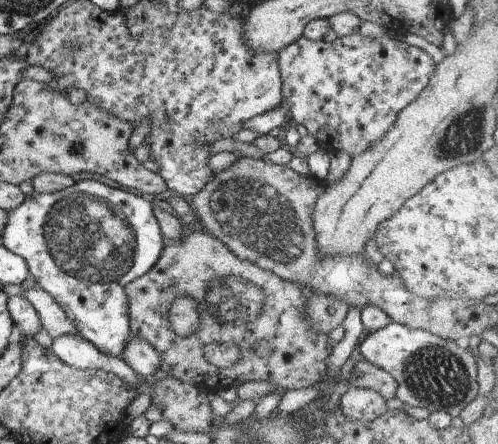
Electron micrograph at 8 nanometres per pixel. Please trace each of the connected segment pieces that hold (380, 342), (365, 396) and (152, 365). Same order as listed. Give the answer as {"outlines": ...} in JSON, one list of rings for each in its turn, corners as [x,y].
{"outlines":[[[[391,322],[376,332],[368,333],[358,345],[365,361],[381,368],[397,382],[395,397],[401,402],[401,405],[425,408],[429,413],[442,411],[452,418],[457,417],[458,413],[476,397],[478,386],[474,356],[467,350],[459,348],[454,341],[440,338],[422,329],[409,329]]],[[[350,387],[339,398],[339,411],[350,419],[371,421],[385,413],[386,400],[372,389]]],[[[133,336],[125,346],[121,359],[133,372],[146,381],[151,381],[152,375],[162,368],[159,354],[147,342]]]]}

